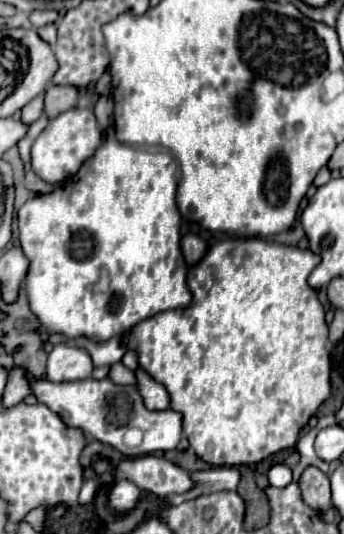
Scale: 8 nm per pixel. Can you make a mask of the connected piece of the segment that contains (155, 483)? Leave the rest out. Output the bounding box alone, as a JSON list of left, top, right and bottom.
[116,456,192,498]

